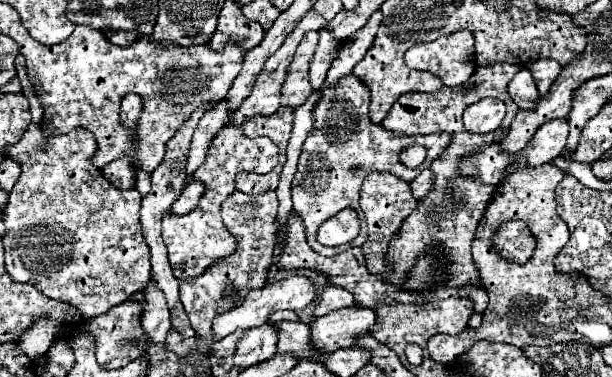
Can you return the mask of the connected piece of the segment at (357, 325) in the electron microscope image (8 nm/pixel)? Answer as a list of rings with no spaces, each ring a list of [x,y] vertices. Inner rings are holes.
[[[348,307],[342,311],[332,311],[324,317],[318,317],[312,323],[314,331],[314,347],[322,347],[322,351],[336,351],[344,347],[352,347],[358,337],[364,337],[370,333],[370,327],[376,323],[376,311],[368,307]]]

